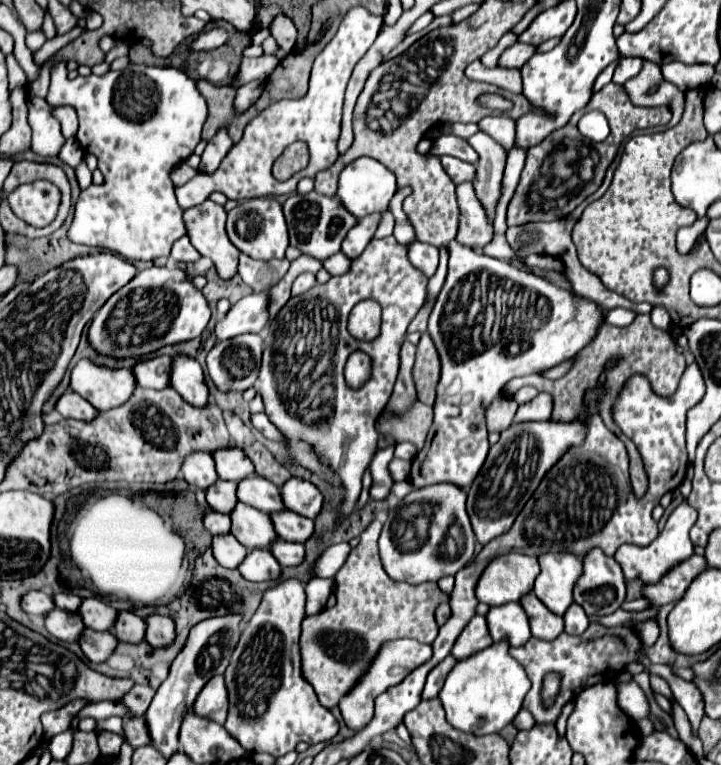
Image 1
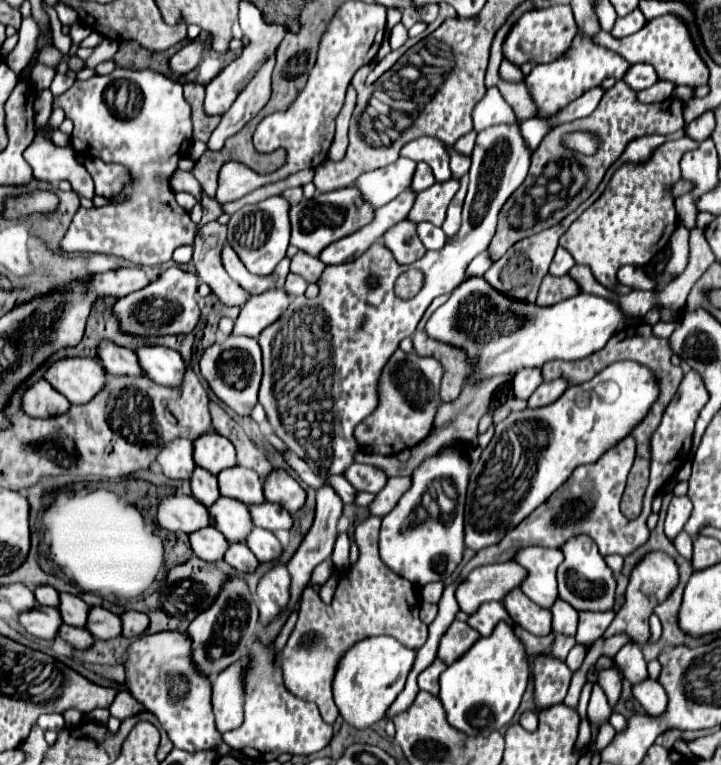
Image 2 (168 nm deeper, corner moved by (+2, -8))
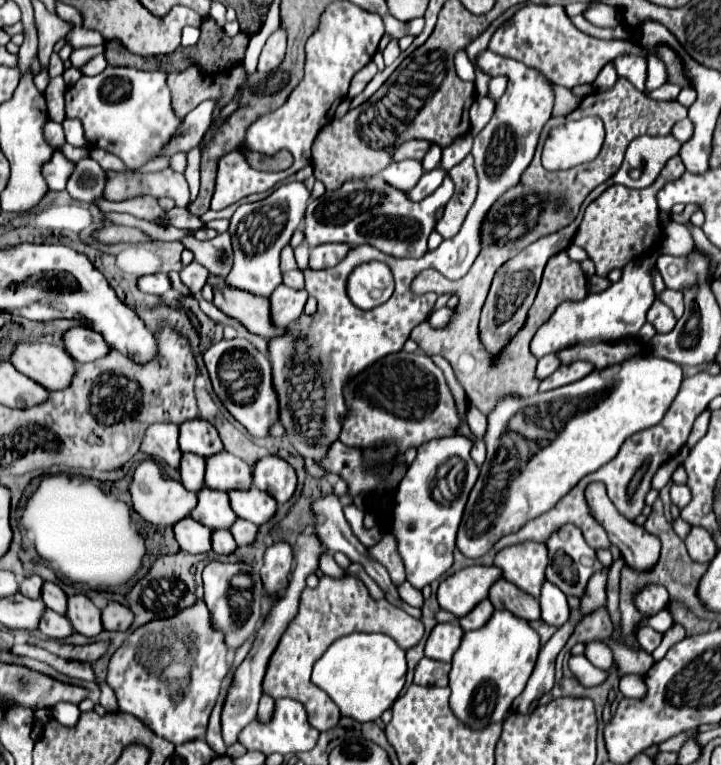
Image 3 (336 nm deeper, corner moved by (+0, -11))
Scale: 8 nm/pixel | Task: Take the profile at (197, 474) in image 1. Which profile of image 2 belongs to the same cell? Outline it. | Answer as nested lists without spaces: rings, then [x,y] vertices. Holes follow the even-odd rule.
[[[175,439],[169,445],[165,445],[157,461],[169,479],[181,481],[189,481],[193,469],[197,467],[193,461],[193,443],[187,439]]]

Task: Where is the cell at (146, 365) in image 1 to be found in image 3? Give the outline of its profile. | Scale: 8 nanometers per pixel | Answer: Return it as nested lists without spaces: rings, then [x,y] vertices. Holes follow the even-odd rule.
[[[73,326],[63,334],[65,352],[73,356],[75,362],[93,362],[97,358],[103,358],[109,352],[107,342],[99,332],[93,332],[91,328]]]

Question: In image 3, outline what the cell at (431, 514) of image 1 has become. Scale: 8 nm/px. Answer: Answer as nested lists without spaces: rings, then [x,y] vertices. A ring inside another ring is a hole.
[[[449,436],[421,444],[413,464],[409,464],[395,490],[391,534],[399,542],[399,554],[405,562],[407,580],[417,590],[441,578],[453,564],[457,528],[469,492],[479,476],[479,468],[469,456],[471,446],[473,442],[465,436]]]

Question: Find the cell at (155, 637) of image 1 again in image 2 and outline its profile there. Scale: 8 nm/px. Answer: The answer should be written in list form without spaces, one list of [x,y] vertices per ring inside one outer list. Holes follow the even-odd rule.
[[[139,611],[123,613],[121,621],[123,621],[123,637],[127,637],[127,639],[137,639],[149,627],[149,617]]]

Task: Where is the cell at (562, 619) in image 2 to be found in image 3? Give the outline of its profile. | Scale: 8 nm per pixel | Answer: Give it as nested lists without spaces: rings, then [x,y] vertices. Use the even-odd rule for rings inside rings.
[[[549,580],[543,582],[539,604],[541,604],[541,620],[543,622],[553,624],[553,626],[559,628],[559,626],[563,626],[569,620],[569,604],[567,604],[567,598]]]

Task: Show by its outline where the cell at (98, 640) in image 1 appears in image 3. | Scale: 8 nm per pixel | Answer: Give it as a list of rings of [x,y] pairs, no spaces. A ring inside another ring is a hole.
[[[45,608],[39,622],[39,632],[47,638],[61,640],[61,638],[67,638],[73,632],[73,628],[65,616],[59,616],[57,612],[51,612],[49,608]]]

